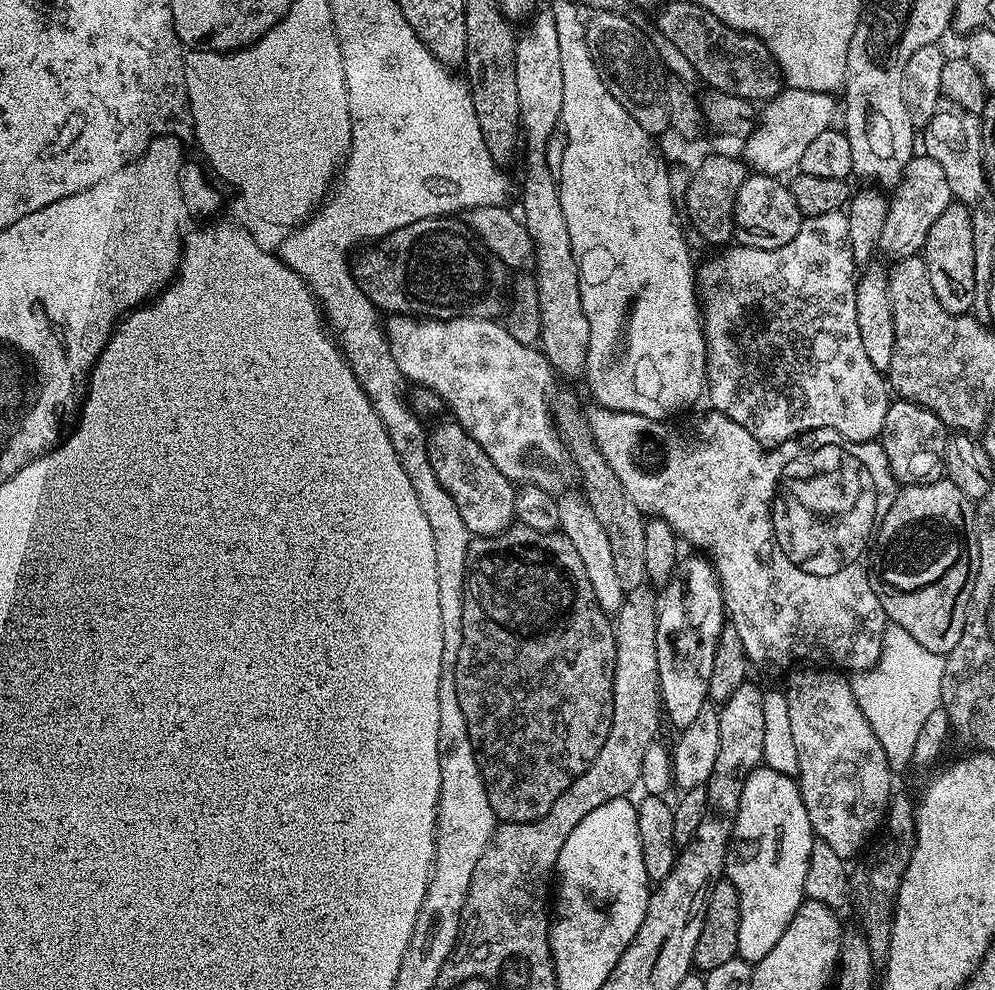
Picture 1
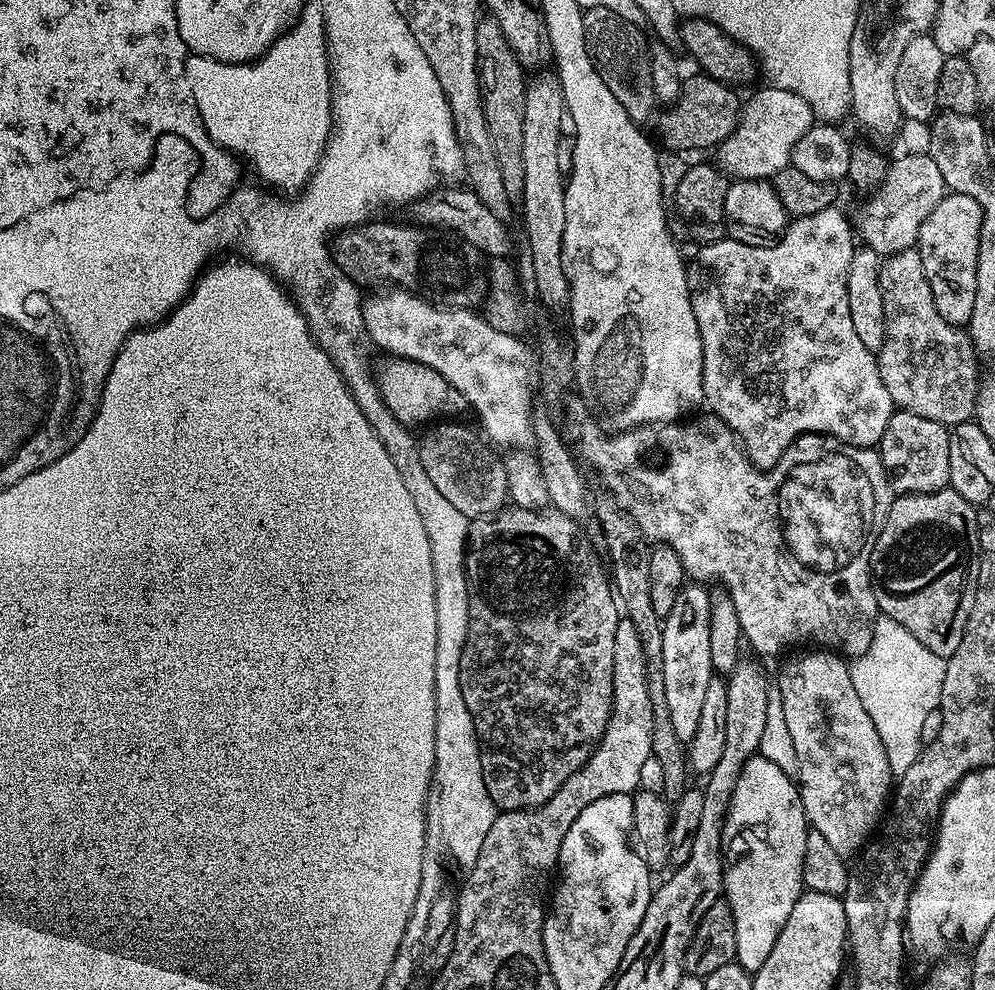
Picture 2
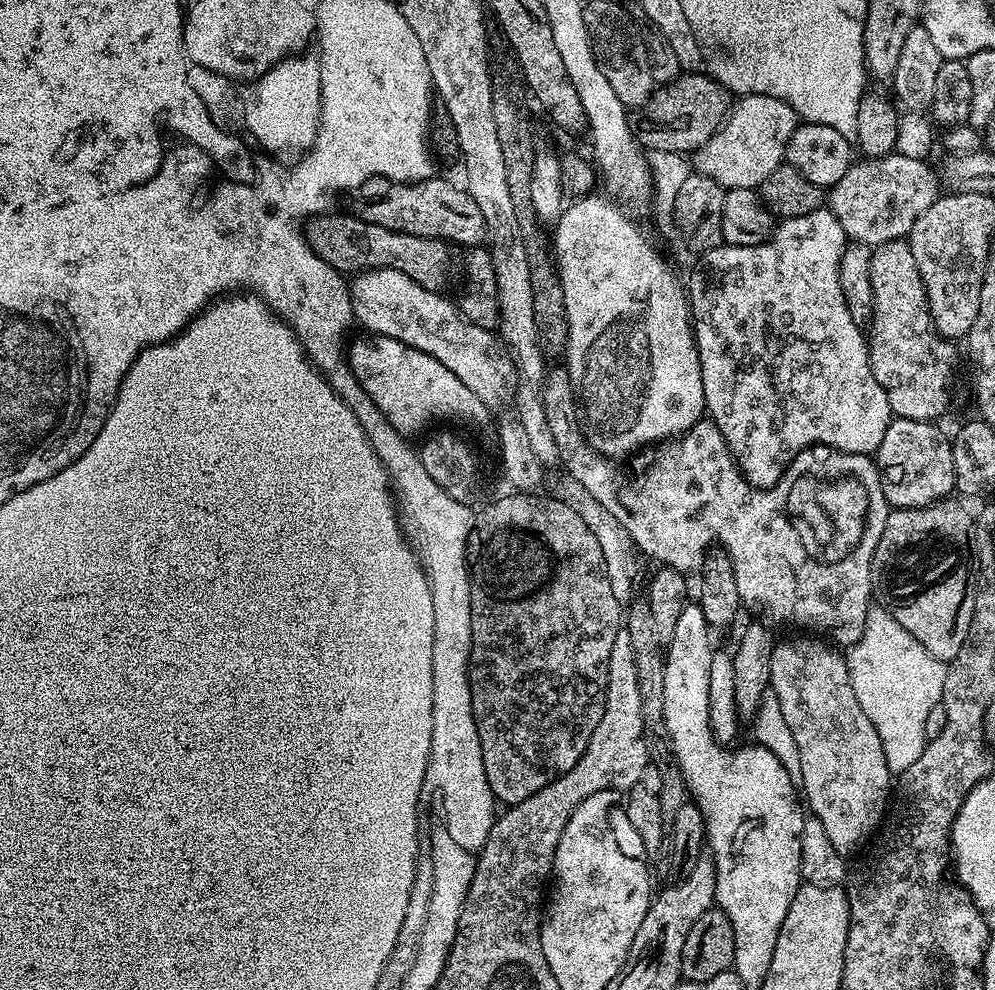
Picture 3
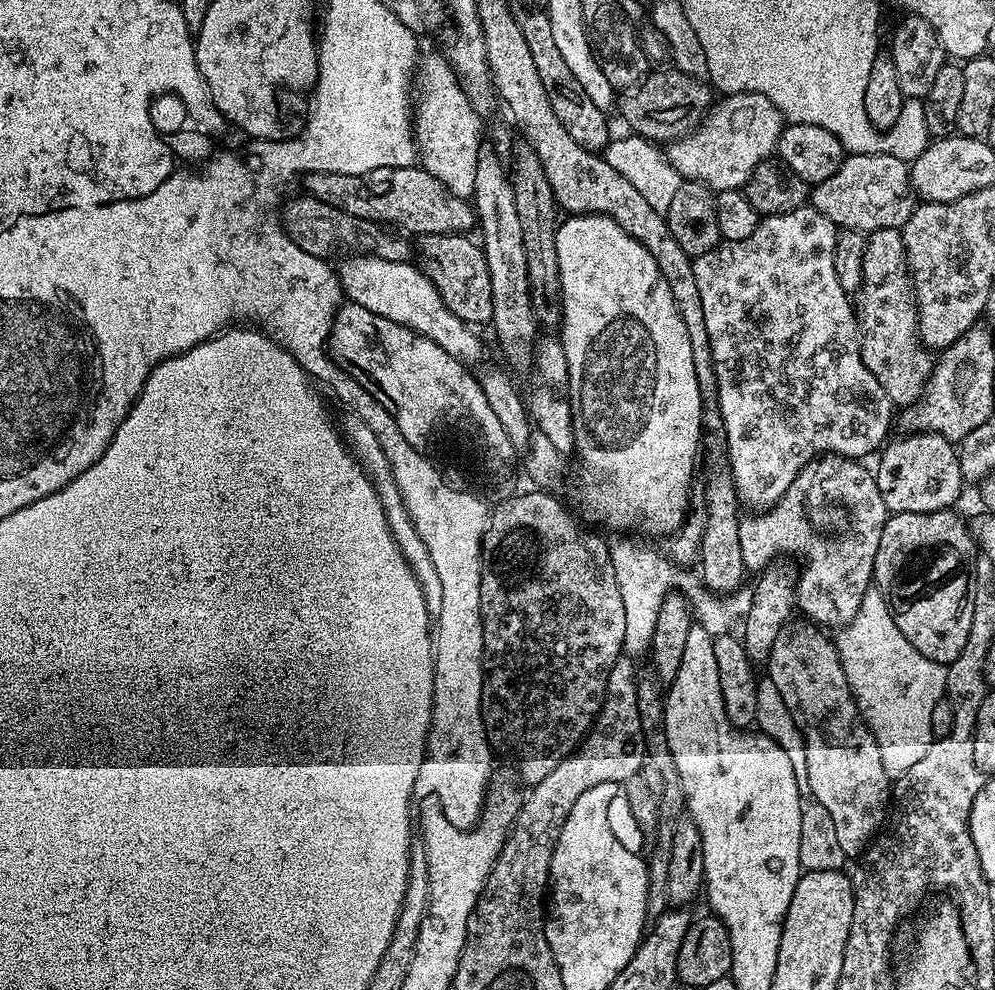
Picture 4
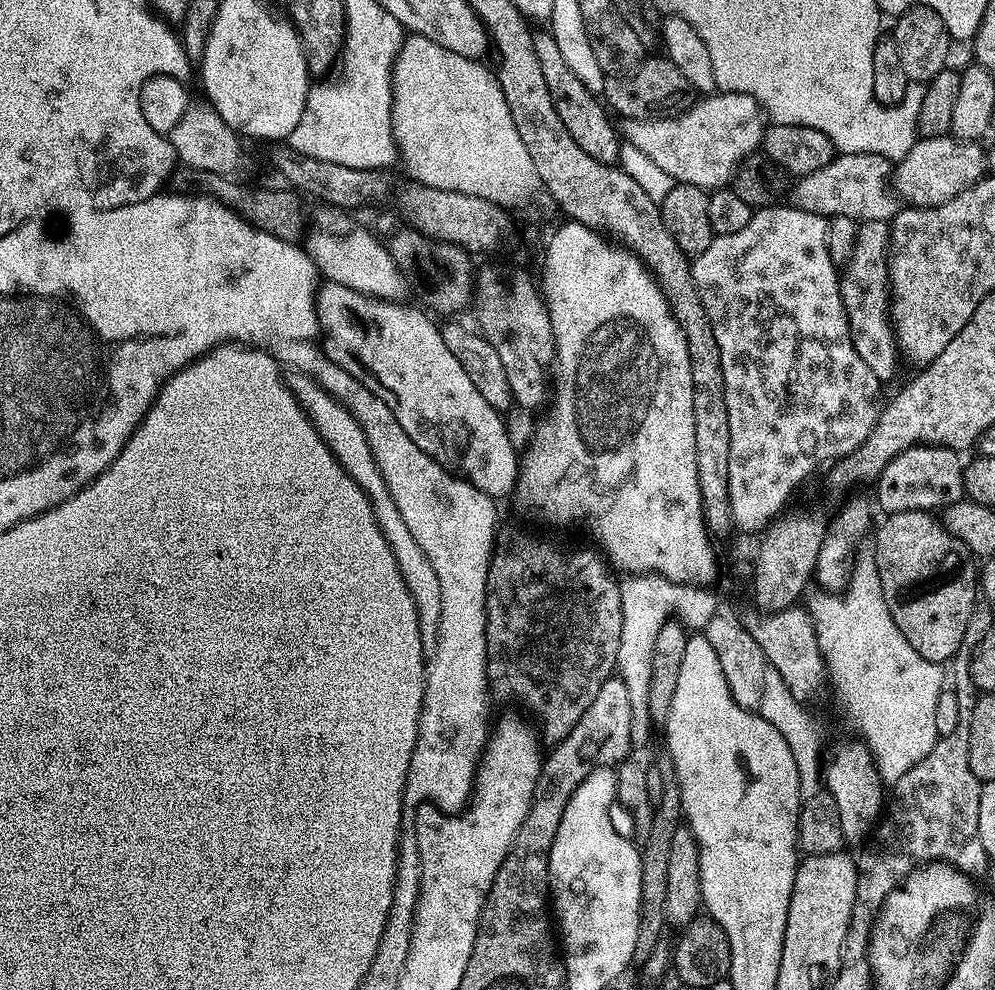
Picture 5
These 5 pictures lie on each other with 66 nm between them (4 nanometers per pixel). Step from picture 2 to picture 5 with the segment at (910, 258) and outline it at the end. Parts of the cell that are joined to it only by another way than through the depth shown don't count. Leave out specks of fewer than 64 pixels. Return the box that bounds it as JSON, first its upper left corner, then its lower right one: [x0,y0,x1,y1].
[840,220,902,382]

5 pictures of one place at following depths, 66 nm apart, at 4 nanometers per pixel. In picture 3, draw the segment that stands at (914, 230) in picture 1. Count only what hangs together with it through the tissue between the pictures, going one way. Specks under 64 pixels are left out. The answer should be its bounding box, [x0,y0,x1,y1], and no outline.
[826,152,940,244]

